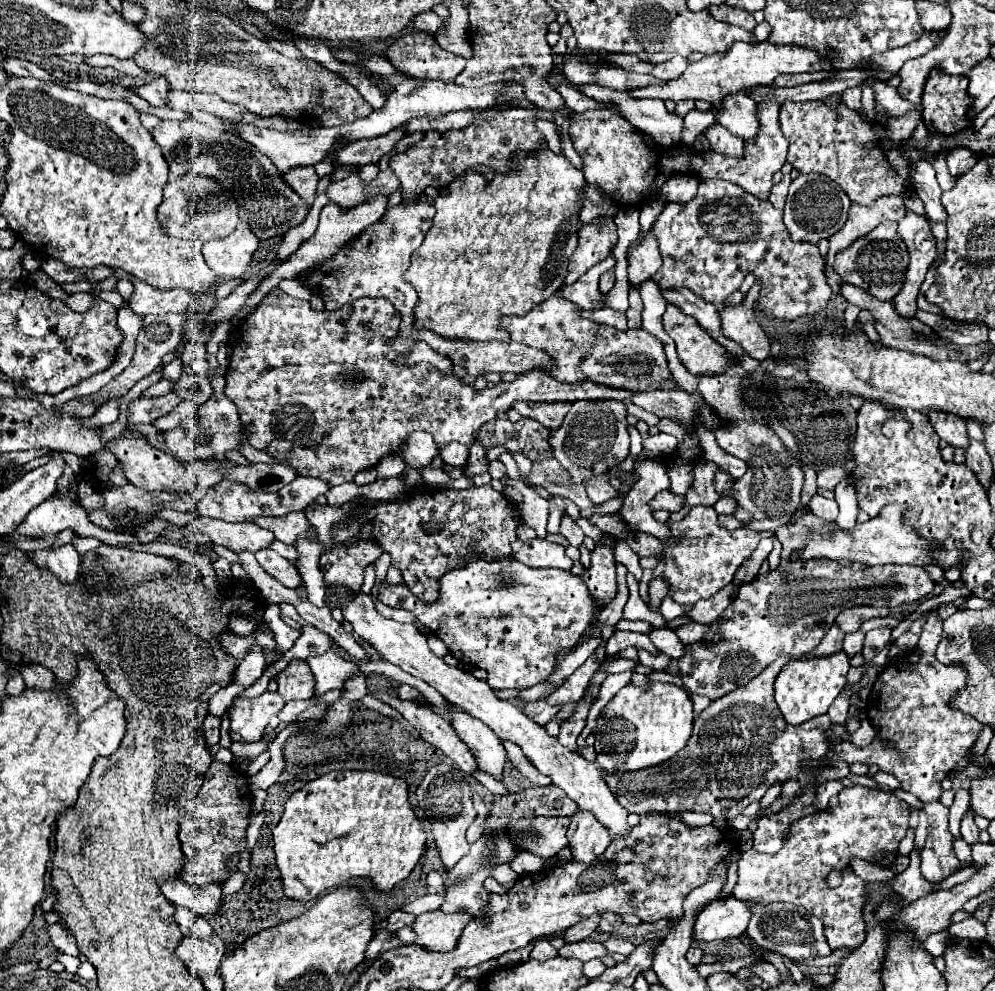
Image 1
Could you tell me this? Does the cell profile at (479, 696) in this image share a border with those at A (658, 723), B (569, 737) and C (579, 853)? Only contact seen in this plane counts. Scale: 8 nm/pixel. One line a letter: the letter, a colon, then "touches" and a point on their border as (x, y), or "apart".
A: touches (598, 767)
B: touches (565, 746)
C: touches (598, 821)

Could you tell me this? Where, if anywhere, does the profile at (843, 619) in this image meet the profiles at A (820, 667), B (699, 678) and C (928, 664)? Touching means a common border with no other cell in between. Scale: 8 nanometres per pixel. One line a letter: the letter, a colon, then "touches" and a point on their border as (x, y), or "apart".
A: apart
B: touches (869, 605)
C: apart

